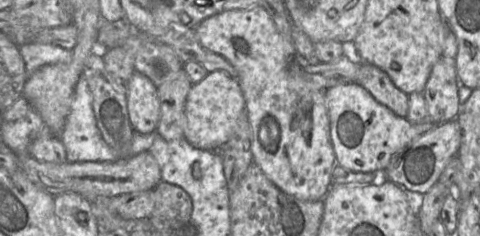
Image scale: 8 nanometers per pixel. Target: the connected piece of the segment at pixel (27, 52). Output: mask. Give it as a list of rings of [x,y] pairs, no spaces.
[[[27,43],[19,47],[25,62],[26,80],[44,65],[69,64],[72,50],[42,43]]]

